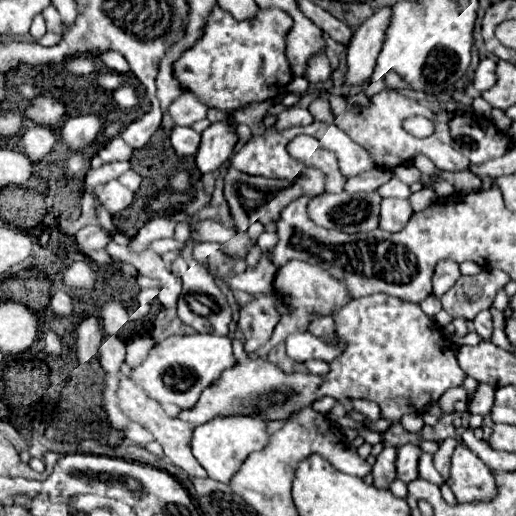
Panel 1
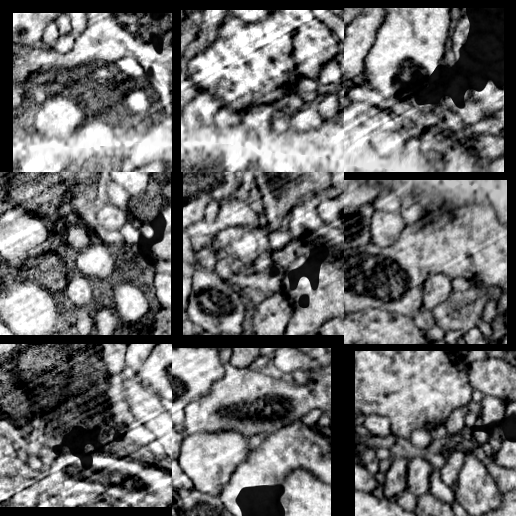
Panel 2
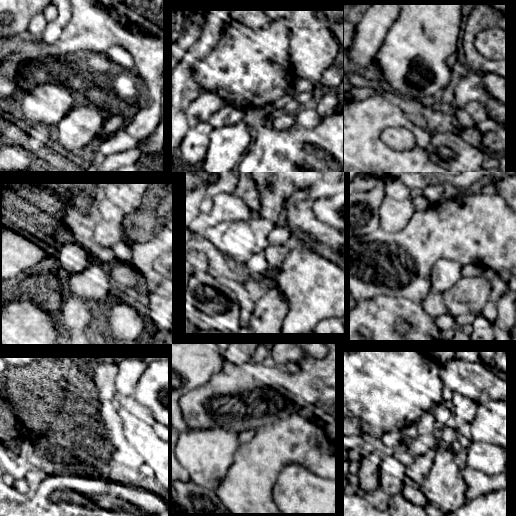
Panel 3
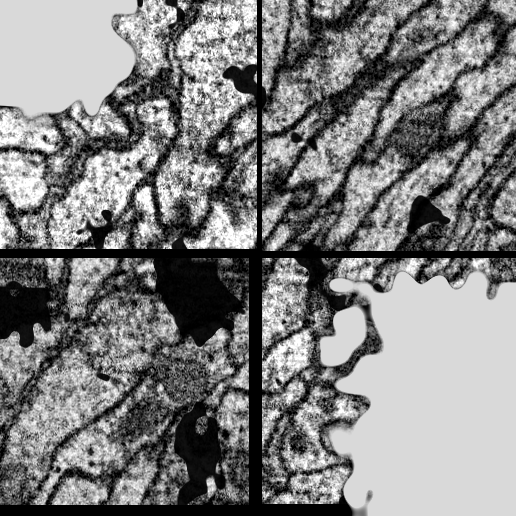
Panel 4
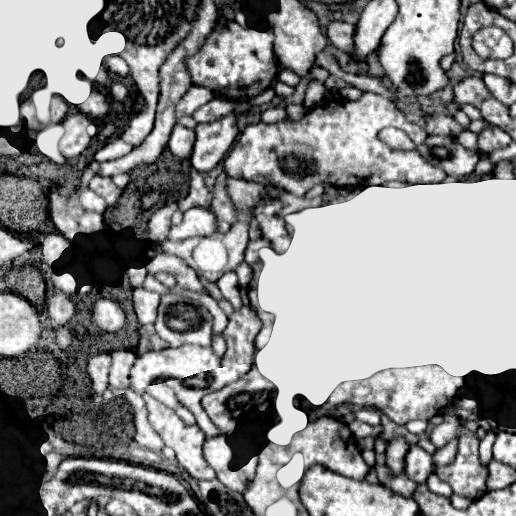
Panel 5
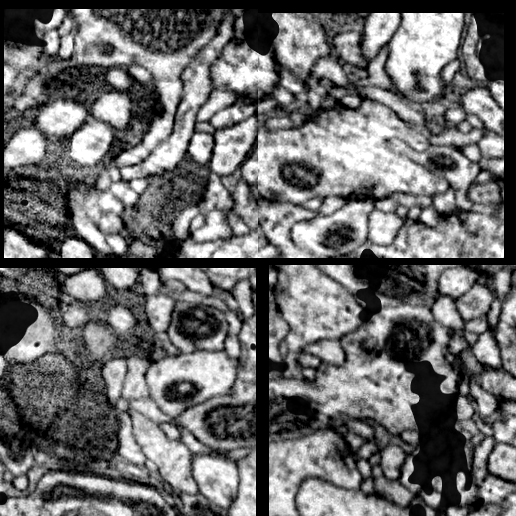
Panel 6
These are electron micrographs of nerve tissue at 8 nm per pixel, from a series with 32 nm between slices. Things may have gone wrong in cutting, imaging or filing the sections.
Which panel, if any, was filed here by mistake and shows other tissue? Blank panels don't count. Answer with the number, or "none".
4

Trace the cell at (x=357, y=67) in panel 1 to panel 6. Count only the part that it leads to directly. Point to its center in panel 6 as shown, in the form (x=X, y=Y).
(x=384, y=20)

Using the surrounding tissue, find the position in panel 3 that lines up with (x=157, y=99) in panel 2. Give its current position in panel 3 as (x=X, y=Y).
(x=144, y=85)

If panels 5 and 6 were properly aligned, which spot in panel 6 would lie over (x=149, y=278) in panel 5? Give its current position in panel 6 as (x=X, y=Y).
(x=161, y=284)

